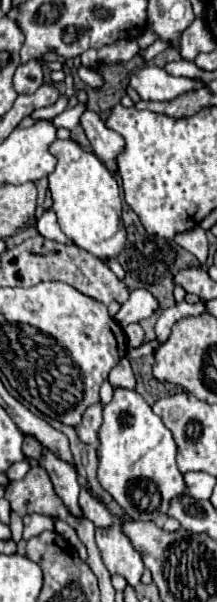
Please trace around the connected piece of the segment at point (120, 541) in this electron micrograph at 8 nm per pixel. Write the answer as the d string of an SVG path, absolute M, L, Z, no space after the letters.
M118 524L110 526L110 530L96 530L96 544L110 574L124 576L132 586L140 582L144 572L142 558Z

